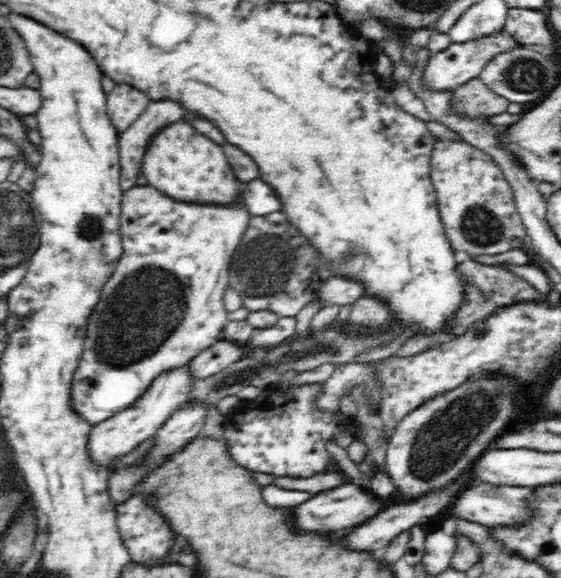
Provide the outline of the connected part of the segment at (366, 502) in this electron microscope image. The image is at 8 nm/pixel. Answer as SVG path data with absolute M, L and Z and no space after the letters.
M351 481L344 486L332 488L332 490L320 491L314 498L310 498L308 502L296 506L296 524L308 532L336 532L340 528L350 528L356 524L366 522L368 518L376 516L382 510L382 502L378 498L374 498L370 492L361 485L354 485Z

